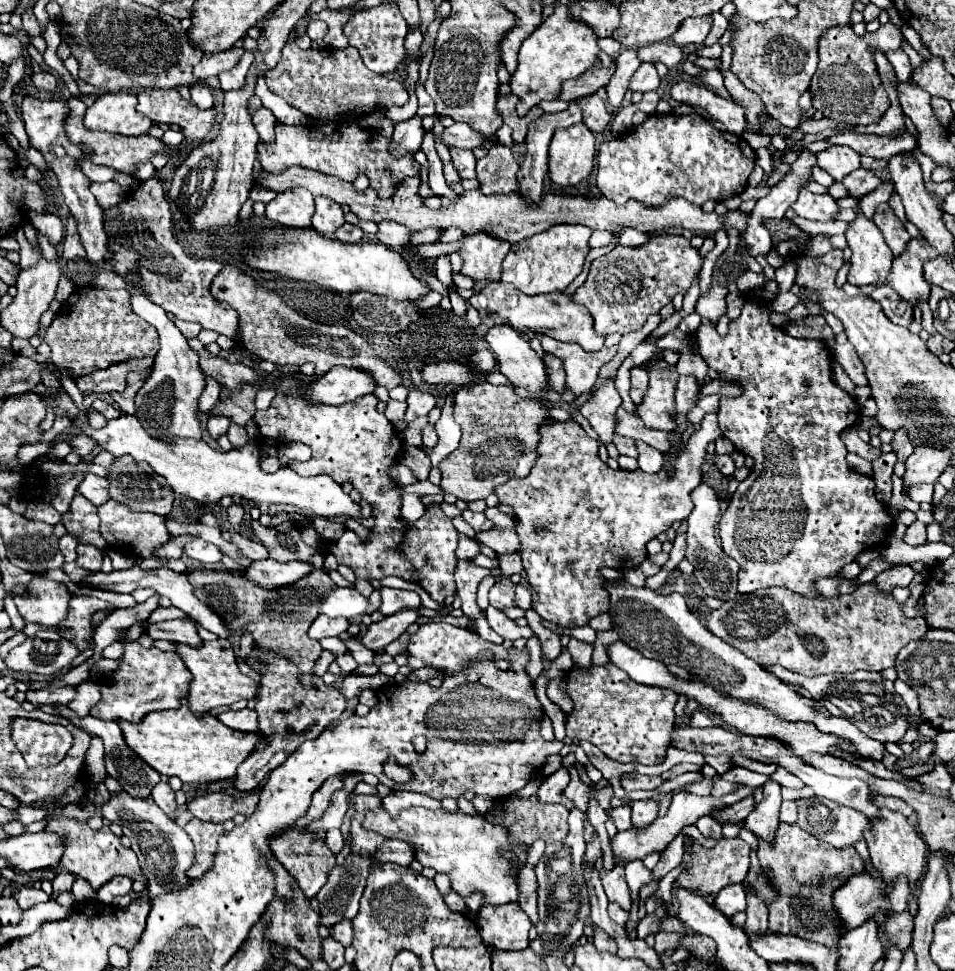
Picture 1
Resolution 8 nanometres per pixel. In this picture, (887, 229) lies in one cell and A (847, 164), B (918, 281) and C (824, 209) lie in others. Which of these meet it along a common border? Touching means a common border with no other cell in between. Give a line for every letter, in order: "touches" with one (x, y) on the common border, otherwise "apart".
A: apart
B: touches (904, 248)
C: apart

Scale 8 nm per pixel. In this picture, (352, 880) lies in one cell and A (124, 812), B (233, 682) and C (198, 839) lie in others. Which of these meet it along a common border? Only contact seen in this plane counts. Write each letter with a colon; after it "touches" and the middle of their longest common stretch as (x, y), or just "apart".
A: apart
B: apart
C: apart

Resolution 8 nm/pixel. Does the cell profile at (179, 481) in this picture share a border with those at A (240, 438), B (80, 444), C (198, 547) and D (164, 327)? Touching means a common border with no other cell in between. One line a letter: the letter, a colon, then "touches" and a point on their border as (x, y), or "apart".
A: touches (243, 445)
B: touches (89, 436)
C: apart
D: touches (161, 439)

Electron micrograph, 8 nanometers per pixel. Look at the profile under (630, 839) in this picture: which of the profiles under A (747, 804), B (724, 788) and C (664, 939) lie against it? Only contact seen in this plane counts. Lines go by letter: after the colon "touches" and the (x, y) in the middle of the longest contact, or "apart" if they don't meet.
A: touches (734, 802)
B: touches (726, 795)
C: apart

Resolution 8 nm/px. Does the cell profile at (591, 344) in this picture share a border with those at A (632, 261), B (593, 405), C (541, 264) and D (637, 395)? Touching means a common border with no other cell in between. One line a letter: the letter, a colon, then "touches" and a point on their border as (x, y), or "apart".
A: touches (590, 315)
B: apart
C: touches (527, 293)
D: apart

